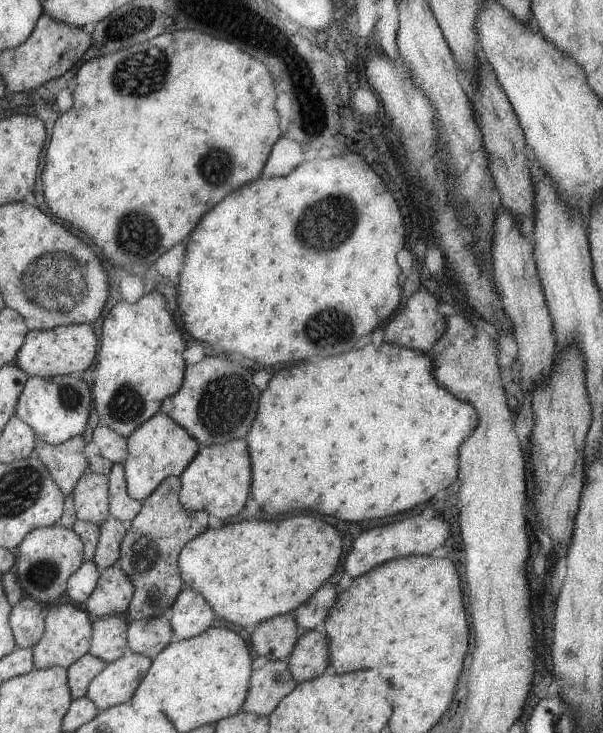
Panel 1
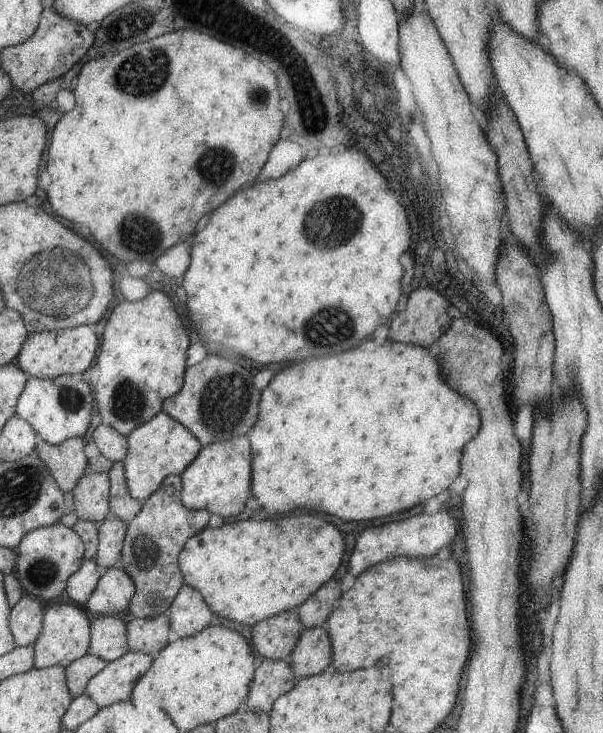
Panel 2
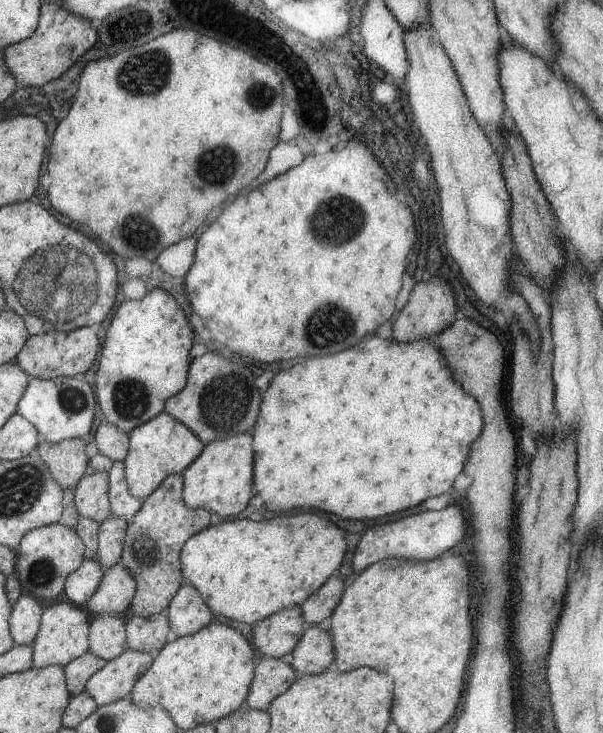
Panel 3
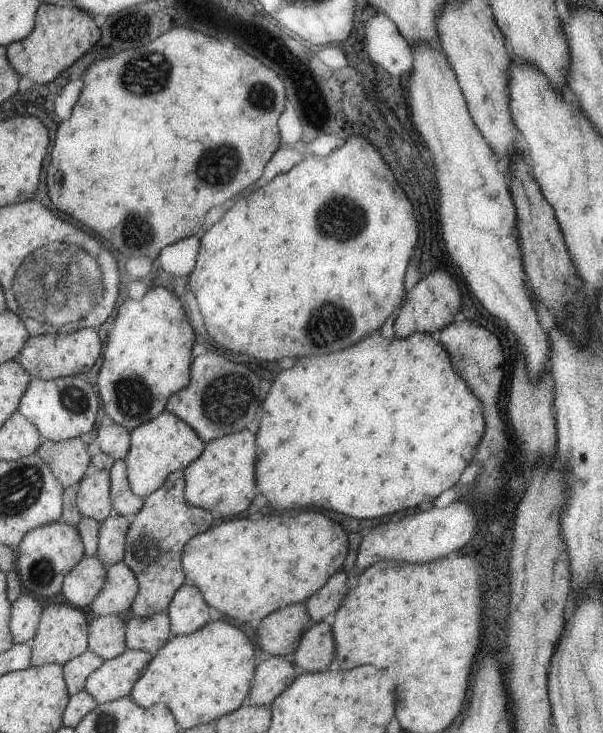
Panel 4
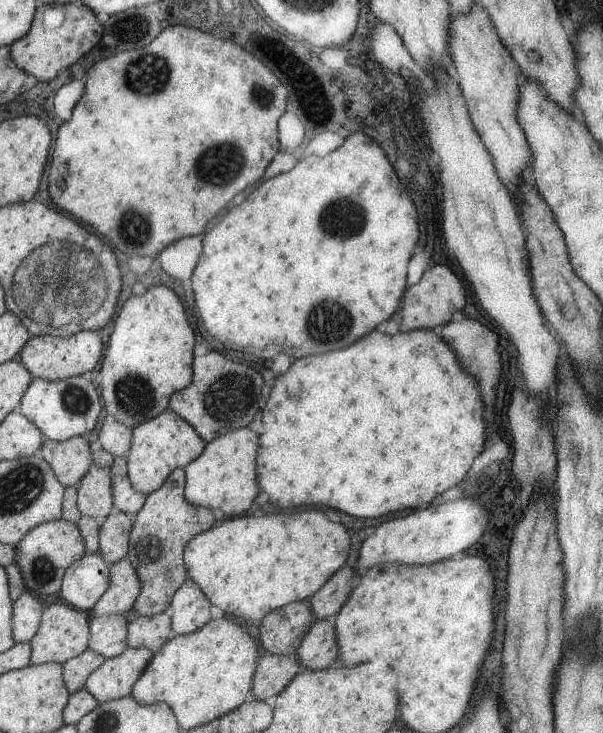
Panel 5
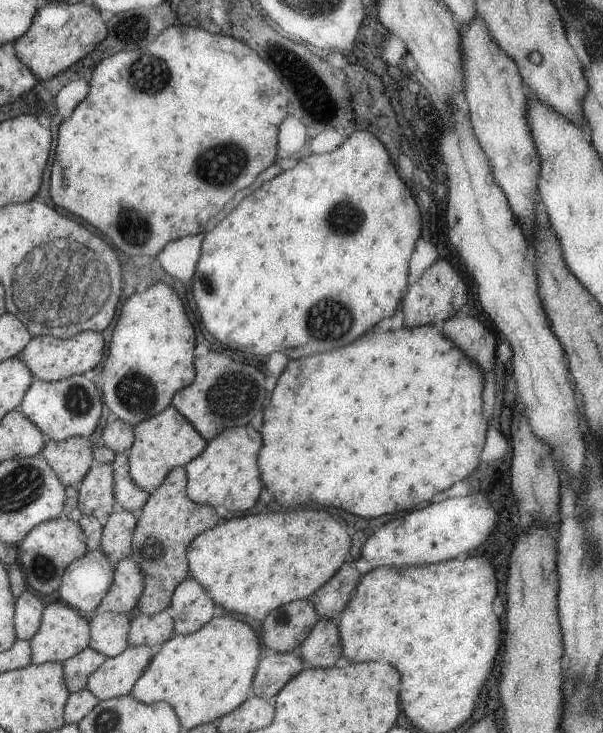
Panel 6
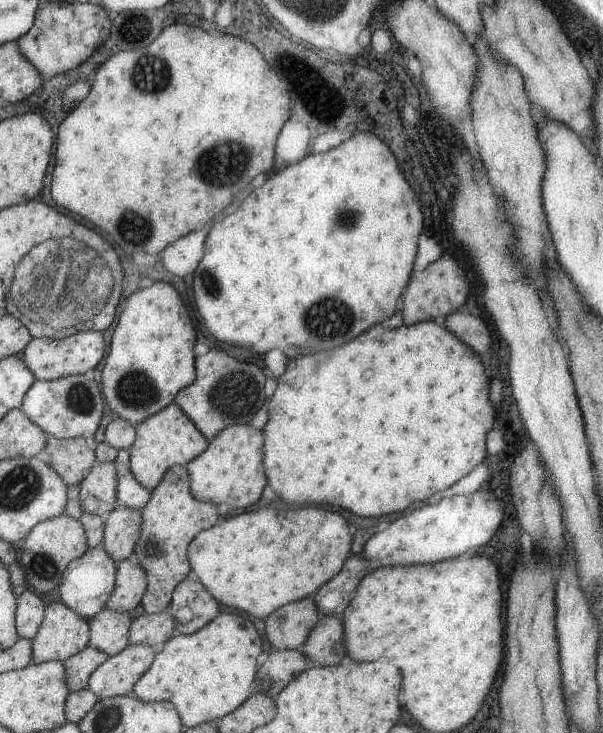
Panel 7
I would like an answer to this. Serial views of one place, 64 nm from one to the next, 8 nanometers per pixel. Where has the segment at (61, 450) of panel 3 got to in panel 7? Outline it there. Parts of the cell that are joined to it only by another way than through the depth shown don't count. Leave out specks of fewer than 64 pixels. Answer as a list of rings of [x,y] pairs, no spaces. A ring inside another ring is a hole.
[[[49,435],[44,449],[49,454],[48,466],[66,487],[80,485],[96,463],[95,454],[87,447],[83,437],[60,440]]]

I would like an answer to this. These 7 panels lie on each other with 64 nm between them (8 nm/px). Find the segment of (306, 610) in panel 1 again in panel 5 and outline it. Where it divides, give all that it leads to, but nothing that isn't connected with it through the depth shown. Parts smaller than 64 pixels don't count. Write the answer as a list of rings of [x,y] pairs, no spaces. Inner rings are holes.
[[[345,564],[310,596],[308,601],[312,615],[316,620],[323,620],[338,613],[341,605],[352,591],[349,579],[355,574],[356,572],[353,573],[351,568]]]

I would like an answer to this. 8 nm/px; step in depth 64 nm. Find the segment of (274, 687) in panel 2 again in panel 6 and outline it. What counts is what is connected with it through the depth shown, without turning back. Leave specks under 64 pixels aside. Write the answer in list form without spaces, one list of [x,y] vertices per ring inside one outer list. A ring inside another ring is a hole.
[[[297,651],[270,652],[258,661],[250,694],[263,698],[276,695],[281,687],[303,668],[306,666],[297,655]]]

